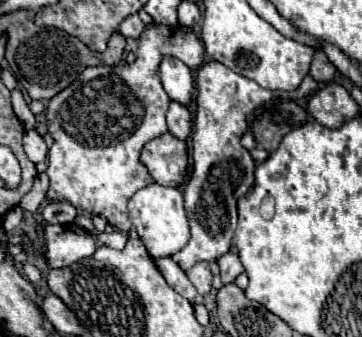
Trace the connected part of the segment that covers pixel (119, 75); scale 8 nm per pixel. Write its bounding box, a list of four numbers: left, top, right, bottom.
[47,26,205,232]

